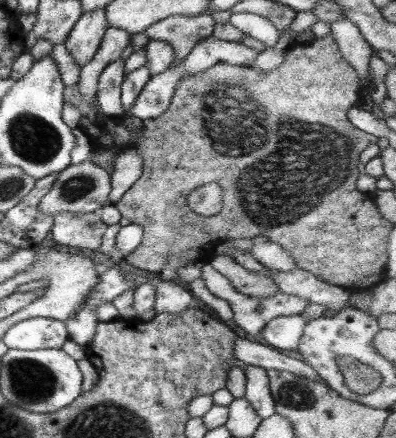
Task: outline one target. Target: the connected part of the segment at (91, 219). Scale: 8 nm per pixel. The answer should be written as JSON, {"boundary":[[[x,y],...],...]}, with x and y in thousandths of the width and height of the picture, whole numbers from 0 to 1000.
{"boundary":[[[159,484],[136,495],[121,553],[167,568],[240,573],[253,568],[270,516],[250,484]]]}

